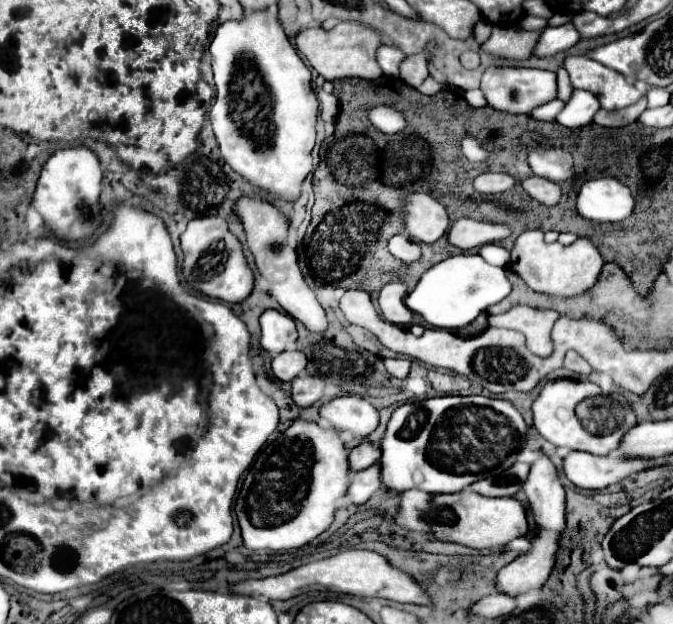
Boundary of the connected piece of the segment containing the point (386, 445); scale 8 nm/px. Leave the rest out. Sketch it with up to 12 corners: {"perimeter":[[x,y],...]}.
{"perimeter":[[444,395],[394,409],[388,491],[456,493],[514,463],[512,403]]}

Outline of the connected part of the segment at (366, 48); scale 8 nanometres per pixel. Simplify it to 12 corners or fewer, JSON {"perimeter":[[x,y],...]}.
{"perimeter":[[362,23],[304,29],[296,47],[326,79],[378,79],[380,37]]}

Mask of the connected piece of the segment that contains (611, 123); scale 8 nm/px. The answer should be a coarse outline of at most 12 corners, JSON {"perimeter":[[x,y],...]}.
{"perimeter":[[646,97],[618,111],[598,111],[594,123],[624,127],[646,109]]}

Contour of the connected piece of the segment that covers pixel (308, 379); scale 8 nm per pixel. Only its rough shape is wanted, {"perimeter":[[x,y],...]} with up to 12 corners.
{"perimeter":[[314,375],[292,381],[292,401],[310,407],[322,397],[324,381]]}

